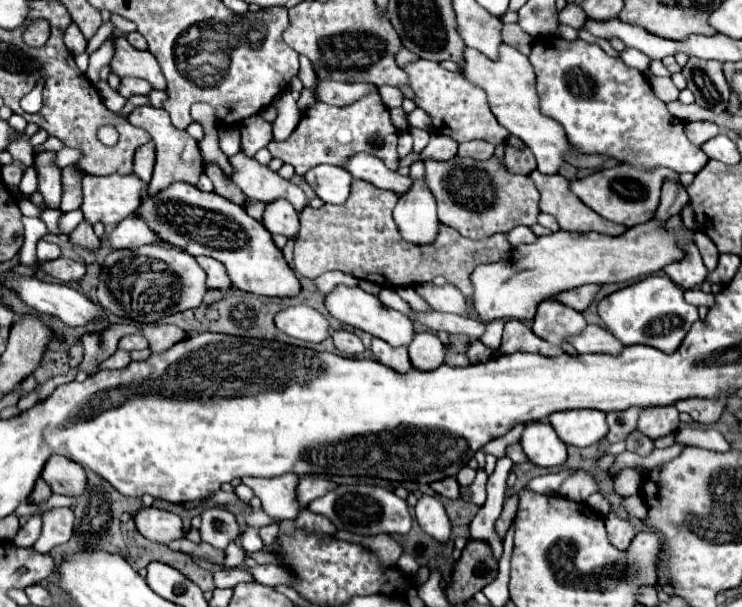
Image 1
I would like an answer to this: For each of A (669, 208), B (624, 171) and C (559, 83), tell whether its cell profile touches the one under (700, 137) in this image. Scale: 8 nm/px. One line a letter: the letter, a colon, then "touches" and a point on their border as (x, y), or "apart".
A: apart
B: apart
C: touches (688, 138)

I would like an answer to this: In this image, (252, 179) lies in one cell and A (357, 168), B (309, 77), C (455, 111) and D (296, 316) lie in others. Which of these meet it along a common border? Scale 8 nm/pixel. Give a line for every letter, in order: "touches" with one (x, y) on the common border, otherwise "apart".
A: apart
B: apart
C: apart
D: apart

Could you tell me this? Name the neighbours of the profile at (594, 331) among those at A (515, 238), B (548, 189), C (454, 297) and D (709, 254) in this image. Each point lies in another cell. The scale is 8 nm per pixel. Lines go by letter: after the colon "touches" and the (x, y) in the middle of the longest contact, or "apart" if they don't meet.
A: apart
B: apart
C: apart
D: apart

